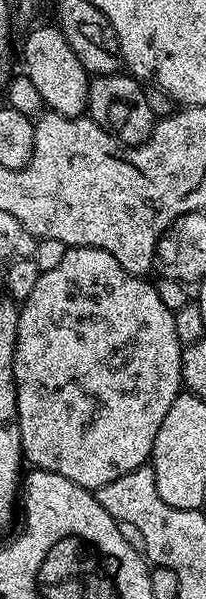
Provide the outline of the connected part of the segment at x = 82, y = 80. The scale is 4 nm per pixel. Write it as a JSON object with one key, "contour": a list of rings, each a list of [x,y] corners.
{"contour":[[[37,24],[27,30],[28,38],[24,41],[23,76],[34,83],[38,95],[42,95],[45,106],[51,112],[63,117],[81,116],[88,108],[88,83],[90,74],[78,63],[78,55],[66,43],[66,35],[55,24]]]}

